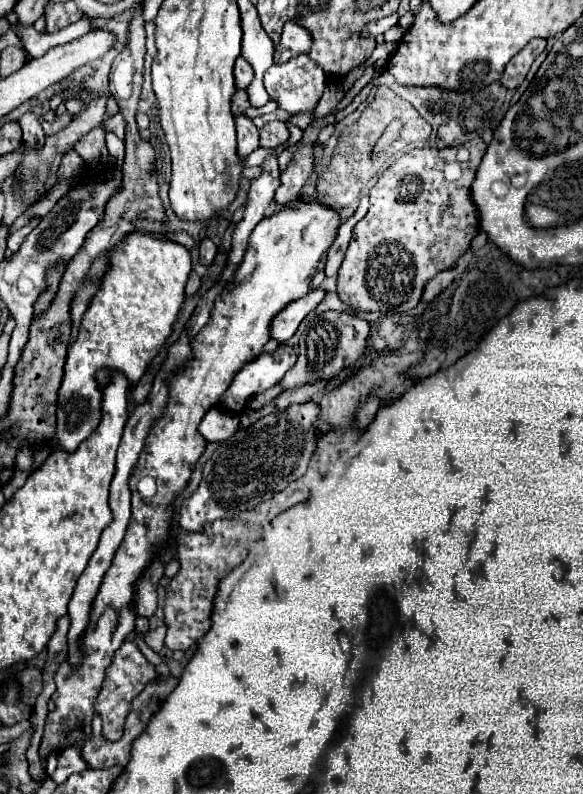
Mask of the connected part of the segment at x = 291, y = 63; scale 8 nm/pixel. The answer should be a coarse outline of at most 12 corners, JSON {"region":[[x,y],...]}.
{"region":[[308,56],[270,66],[264,88],[290,114],[312,110],[326,74]]}

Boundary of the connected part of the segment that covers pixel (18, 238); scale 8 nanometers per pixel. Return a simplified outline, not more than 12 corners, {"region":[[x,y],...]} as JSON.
{"region":[[40,216],[8,238],[8,250],[16,252],[24,238],[38,226]]}

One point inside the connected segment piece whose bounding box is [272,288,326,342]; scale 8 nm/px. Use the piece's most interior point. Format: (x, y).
(286, 323)

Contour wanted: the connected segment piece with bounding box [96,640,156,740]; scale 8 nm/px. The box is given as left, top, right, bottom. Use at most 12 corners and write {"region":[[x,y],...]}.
{"region":[[134,640],[116,650],[96,712],[120,740],[132,700],[156,678]]}

